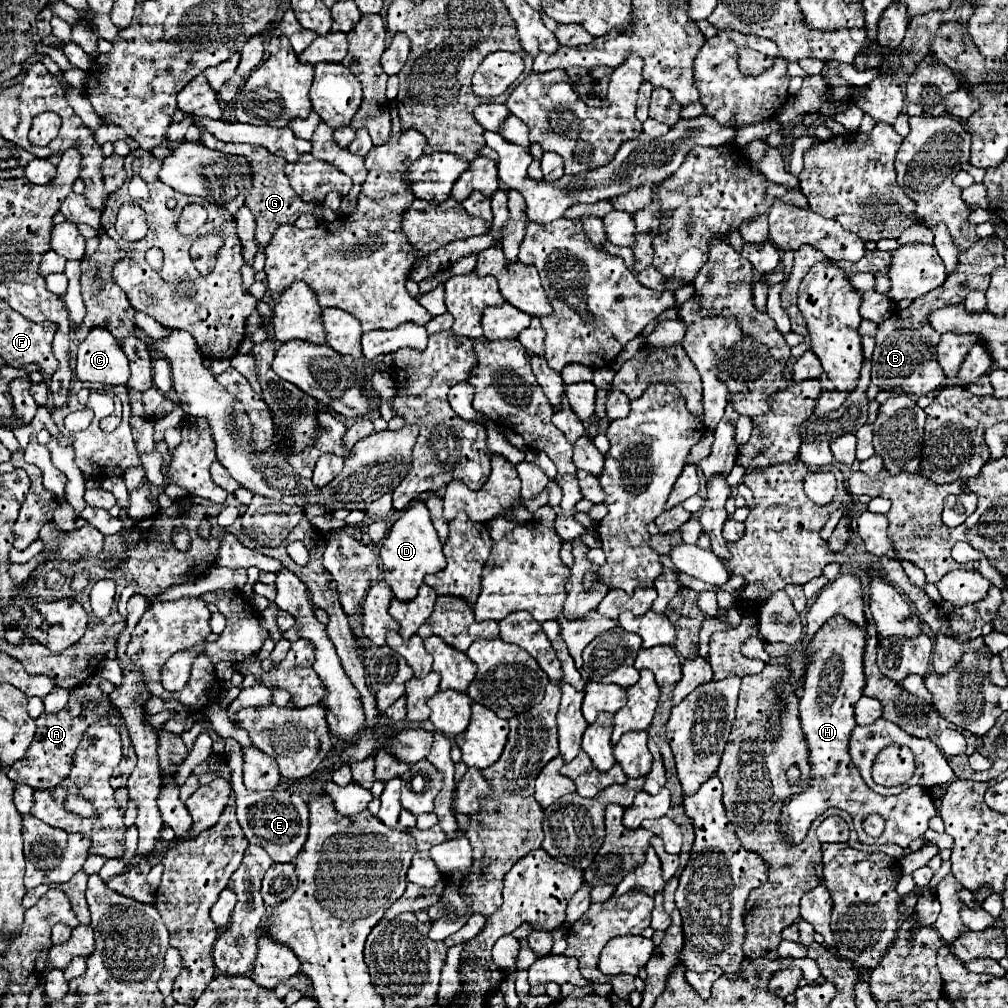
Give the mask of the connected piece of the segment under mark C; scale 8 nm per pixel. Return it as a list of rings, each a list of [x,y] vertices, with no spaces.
[[[96,327],[78,347],[76,375],[80,381],[98,381],[102,385],[126,385],[130,379],[130,367],[118,341]]]

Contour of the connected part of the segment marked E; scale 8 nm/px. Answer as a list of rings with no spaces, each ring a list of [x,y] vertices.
[[[226,739],[228,763],[232,767],[232,783],[234,783],[234,797],[236,797],[236,817],[244,829],[244,835],[250,843],[260,845],[274,863],[292,863],[294,857],[306,843],[308,837],[308,805],[302,801],[300,795],[290,791],[248,791],[243,783],[242,747],[234,739]]]

